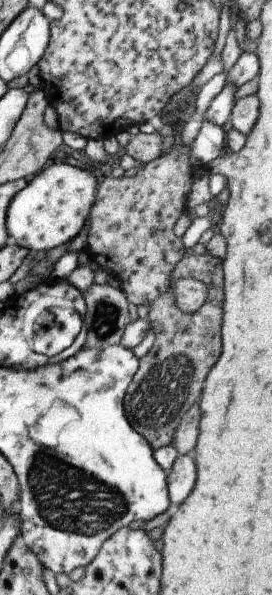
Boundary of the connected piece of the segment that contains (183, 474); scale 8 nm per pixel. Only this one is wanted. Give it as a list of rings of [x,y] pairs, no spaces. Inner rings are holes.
[[[179,455],[173,462],[166,480],[171,502],[181,504],[191,494],[193,484],[195,484],[195,462],[193,462],[193,458]]]

